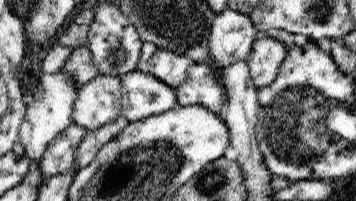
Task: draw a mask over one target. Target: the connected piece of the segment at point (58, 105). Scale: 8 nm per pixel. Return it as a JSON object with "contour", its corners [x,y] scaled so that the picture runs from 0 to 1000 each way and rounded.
{"contour":[[[171,363],[118,373],[118,443],[96,512],[76,522],[76,562],[67,602],[51,642],[51,701],[67,731],[67,771],[90,796],[112,796],[135,711],[169,672],[185,632],[205,622],[205,517],[216,493],[211,433],[194,413],[194,393]]]}

